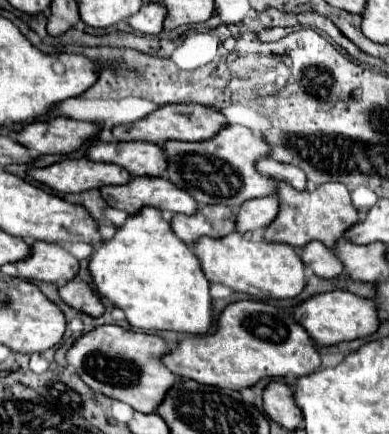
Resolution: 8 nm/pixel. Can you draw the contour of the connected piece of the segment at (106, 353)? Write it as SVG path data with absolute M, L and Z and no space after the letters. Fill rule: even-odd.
M102 325L94 331L82 335L68 351L68 365L74 367L80 379L106 397L128 403L138 413L156 413L160 399L164 399L168 387L178 379L162 363L162 357L170 353L168 343L162 337L128 331L118 325Z

